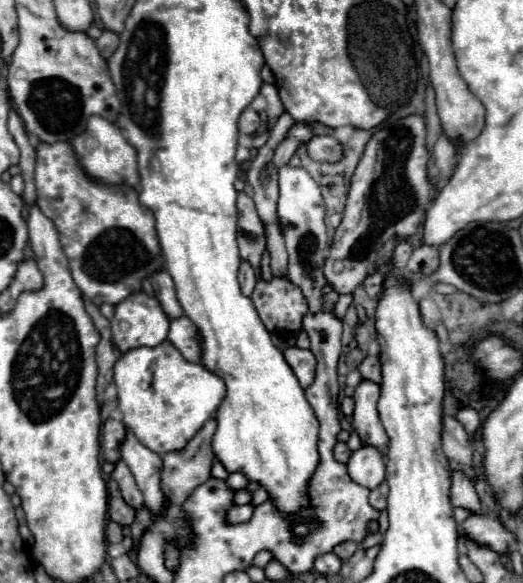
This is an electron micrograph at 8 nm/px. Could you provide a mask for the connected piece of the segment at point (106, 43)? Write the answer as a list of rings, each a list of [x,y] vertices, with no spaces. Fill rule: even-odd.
[[[105,29],[105,31],[101,33],[101,37],[97,39],[97,45],[99,45],[103,57],[109,59],[111,53],[113,53],[113,51],[117,49],[117,45],[119,45],[119,35],[113,33],[113,31],[107,31],[107,29]]]

